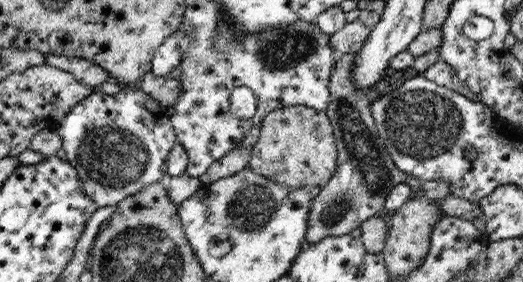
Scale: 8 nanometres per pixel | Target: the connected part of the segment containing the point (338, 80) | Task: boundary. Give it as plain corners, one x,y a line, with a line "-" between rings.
344,54
337,59
330,74
330,99
325,111
333,129
338,157
333,177
310,202
305,239
310,243
319,242
326,236
350,233
368,218
382,214
387,193
409,177
409,174
399,171
387,152
371,114
371,102
352,79
356,55

